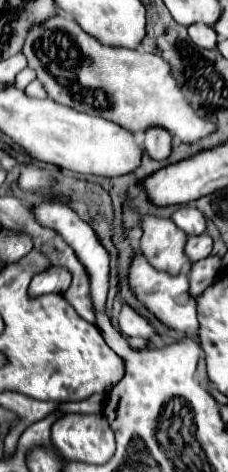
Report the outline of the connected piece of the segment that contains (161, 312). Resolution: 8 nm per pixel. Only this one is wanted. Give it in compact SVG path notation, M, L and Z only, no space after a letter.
M134 254L132 266L130 266L130 286L138 300L146 304L146 308L164 324L168 324L174 330L188 332L192 324L198 324L198 312L196 312L196 298L188 292L188 276L178 274L170 276L166 272L156 272L148 260L142 254Z

